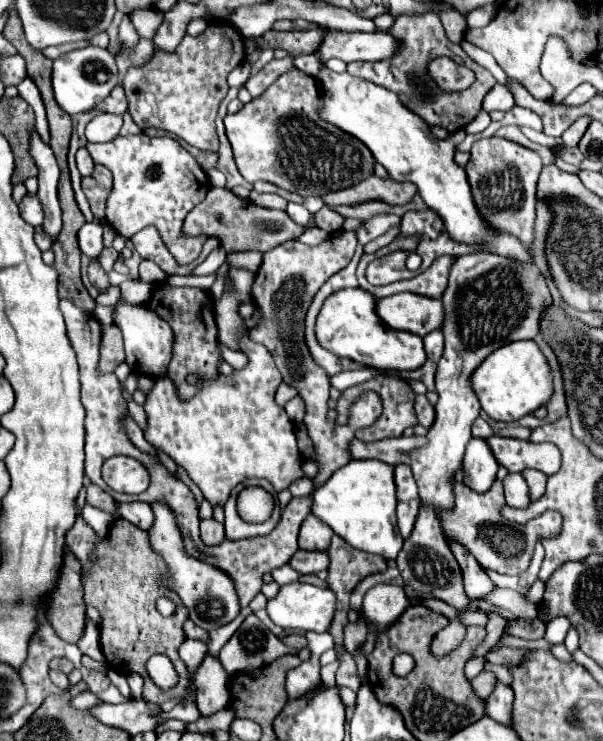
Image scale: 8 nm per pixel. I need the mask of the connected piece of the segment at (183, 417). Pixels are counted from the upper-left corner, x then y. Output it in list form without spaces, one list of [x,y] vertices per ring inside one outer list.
[[[247,336],[241,340],[241,352],[249,356],[249,364],[243,370],[235,370],[231,376],[221,374],[217,376],[217,380],[205,382],[193,400],[189,402],[177,400],[173,384],[165,376],[159,376],[143,406],[149,422],[145,438],[153,446],[167,452],[177,462],[177,466],[183,466],[211,504],[225,502],[231,490],[247,478],[267,478],[275,486],[275,490],[281,492],[283,488],[289,488],[293,480],[303,476],[301,472],[303,458],[297,450],[295,426],[285,416],[285,410],[277,406],[273,400],[275,390],[281,384],[281,374],[273,362],[273,356],[265,346],[251,342]]]

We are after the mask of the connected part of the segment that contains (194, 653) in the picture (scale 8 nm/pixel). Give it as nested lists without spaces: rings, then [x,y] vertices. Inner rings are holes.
[[[185,640],[185,642],[181,644],[181,648],[179,648],[179,656],[181,656],[181,660],[187,664],[187,668],[189,668],[191,684],[193,684],[193,672],[195,672],[195,668],[201,664],[205,652],[207,652],[207,646],[205,646],[203,642],[199,642],[199,640]]]

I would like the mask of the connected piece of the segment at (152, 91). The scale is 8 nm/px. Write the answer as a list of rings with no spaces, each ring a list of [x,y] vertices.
[[[215,20],[209,22],[207,30],[199,36],[185,36],[183,42],[173,50],[153,50],[149,60],[141,66],[131,66],[125,74],[123,80],[123,90],[129,100],[129,112],[139,128],[163,128],[167,132],[173,132],[175,136],[183,138],[187,144],[201,148],[201,150],[217,150],[219,148],[219,138],[215,130],[215,118],[217,118],[217,108],[221,100],[225,98],[229,86],[227,86],[227,76],[231,70],[235,70],[241,62],[245,60],[245,38],[237,28],[233,28],[225,20]]]

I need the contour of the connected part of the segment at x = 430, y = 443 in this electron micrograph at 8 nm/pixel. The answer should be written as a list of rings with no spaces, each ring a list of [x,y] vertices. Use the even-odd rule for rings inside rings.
[[[485,252],[459,256],[451,266],[449,286],[441,296],[445,312],[441,326],[445,336],[445,352],[435,374],[439,400],[435,404],[433,426],[425,436],[399,436],[373,444],[353,440],[351,456],[377,458],[391,466],[407,464],[413,468],[413,476],[419,486],[419,500],[431,506],[437,518],[441,518],[443,510],[453,510],[453,480],[461,468],[465,448],[473,438],[471,424],[481,410],[479,400],[469,386],[469,376],[493,350],[503,344],[535,338],[539,334],[537,320],[549,300],[551,294],[545,284],[545,276],[535,264],[517,264],[513,260],[505,260],[503,256]]]

